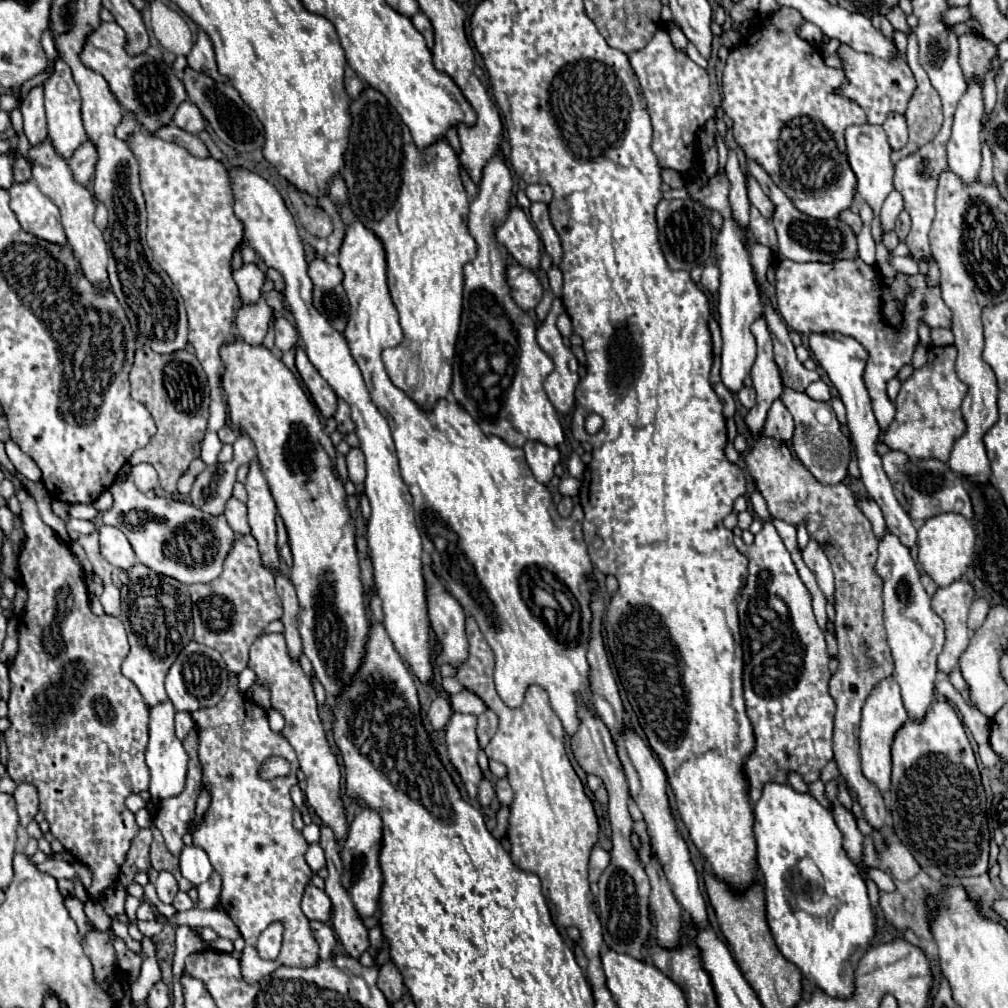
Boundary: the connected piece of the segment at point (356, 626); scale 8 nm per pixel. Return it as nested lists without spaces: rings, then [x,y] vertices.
[[[243,340],[227,342],[221,346],[221,360],[225,364],[221,384],[227,394],[231,422],[241,432],[247,432],[255,442],[259,466],[267,478],[271,496],[277,504],[279,516],[283,518],[289,534],[289,546],[293,552],[291,582],[299,598],[299,634],[303,640],[303,652],[309,656],[315,676],[323,684],[327,696],[333,698],[341,694],[345,684],[351,682],[353,674],[363,662],[365,640],[369,634],[369,620],[365,616],[363,586],[359,578],[359,556],[355,544],[357,526],[345,502],[347,494],[343,482],[337,478],[335,470],[337,450],[329,434],[323,432],[317,408],[305,396],[297,378],[265,346],[253,348]]]

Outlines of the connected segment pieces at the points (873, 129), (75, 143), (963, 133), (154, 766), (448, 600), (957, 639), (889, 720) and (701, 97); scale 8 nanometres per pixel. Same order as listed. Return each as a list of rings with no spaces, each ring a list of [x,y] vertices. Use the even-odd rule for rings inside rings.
[[[861,124],[861,126],[849,126],[845,130],[845,140],[847,140],[847,158],[857,176],[857,192],[873,208],[873,212],[879,214],[881,204],[893,190],[893,164],[889,158],[891,146],[887,142],[887,136],[881,126]]]
[[[59,58],[55,62],[55,70],[51,78],[45,82],[45,110],[47,110],[47,124],[49,124],[49,138],[57,152],[65,158],[71,158],[73,152],[87,140],[87,132],[81,120],[81,96],[79,88],[71,76],[71,68]]]
[[[971,82],[959,100],[953,134],[947,144],[949,170],[959,176],[963,184],[973,184],[981,170],[981,116],[983,94],[977,82]]]
[[[163,702],[157,704],[155,708],[151,708],[151,720],[149,720],[149,746],[147,746],[147,766],[151,770],[151,786],[149,792],[155,800],[163,800],[163,798],[171,798],[171,796],[179,796],[185,788],[185,776],[187,776],[187,752],[183,748],[183,744],[177,740],[175,736],[175,728],[173,728],[173,718],[175,718],[175,710],[171,702]]]
[[[425,566],[427,606],[435,638],[441,644],[441,660],[447,664],[461,664],[469,656],[469,642],[465,636],[465,612],[457,600],[443,588],[431,566]]]
[[[955,580],[945,588],[937,588],[933,596],[931,606],[947,628],[947,640],[937,662],[939,672],[947,676],[957,668],[961,652],[965,652],[965,648],[969,646],[971,632],[967,628],[967,612],[973,598],[975,598],[975,590],[965,580]]]
[[[893,676],[881,680],[873,692],[869,694],[865,706],[863,706],[863,718],[861,718],[861,766],[863,766],[863,774],[875,782],[881,792],[885,792],[889,788],[889,778],[891,778],[891,744],[893,744],[893,736],[903,728],[903,724],[909,720],[905,706],[901,702],[901,694],[899,694],[899,684]]]
[[[665,26],[655,32],[645,48],[631,52],[629,62],[639,78],[647,102],[647,112],[653,122],[653,152],[661,168],[673,168],[687,178],[695,178],[699,168],[695,162],[695,134],[707,120],[717,120],[707,70],[697,66],[685,52],[673,48],[669,28]]]

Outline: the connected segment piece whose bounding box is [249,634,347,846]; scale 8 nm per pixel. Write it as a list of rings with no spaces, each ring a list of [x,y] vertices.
[[[263,634],[261,638],[257,638],[255,644],[251,646],[249,668],[257,674],[255,680],[269,688],[271,706],[285,720],[285,726],[279,734],[285,736],[285,740],[289,740],[289,744],[293,746],[297,760],[299,760],[299,768],[303,770],[307,778],[307,790],[305,790],[307,802],[321,816],[321,820],[333,830],[339,846],[343,846],[345,836],[347,836],[347,820],[345,820],[343,804],[339,798],[341,772],[339,772],[337,758],[331,752],[331,746],[325,738],[325,732],[323,732],[323,726],[317,714],[317,702],[313,696],[311,680],[301,670],[301,664],[289,656],[283,634]]]

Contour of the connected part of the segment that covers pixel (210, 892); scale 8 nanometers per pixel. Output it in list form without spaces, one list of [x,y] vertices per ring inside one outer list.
[[[213,872],[205,884],[197,886],[197,892],[199,892],[199,902],[195,906],[197,908],[213,908],[219,902],[219,892],[221,892],[219,872]]]

